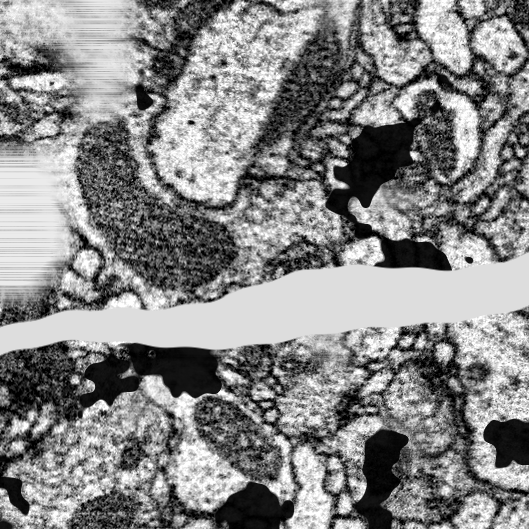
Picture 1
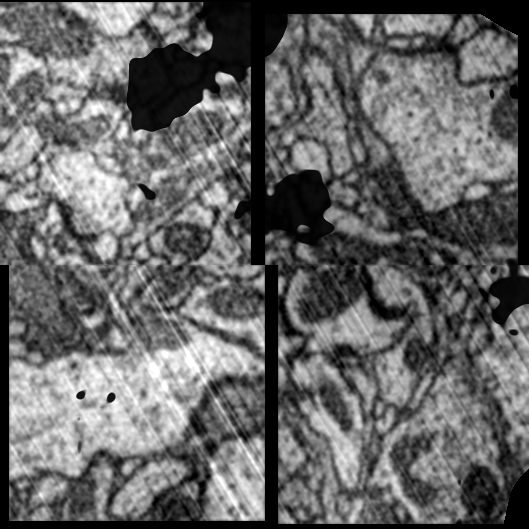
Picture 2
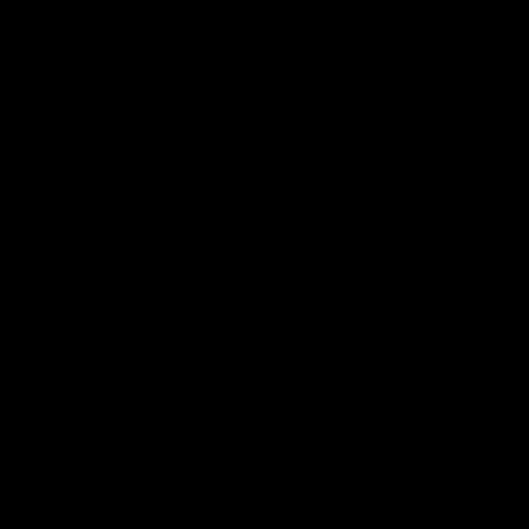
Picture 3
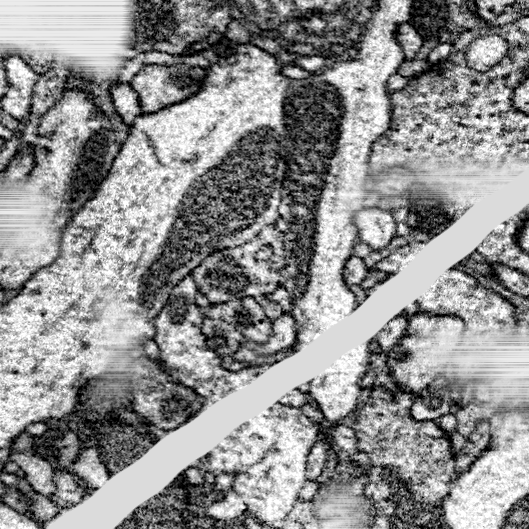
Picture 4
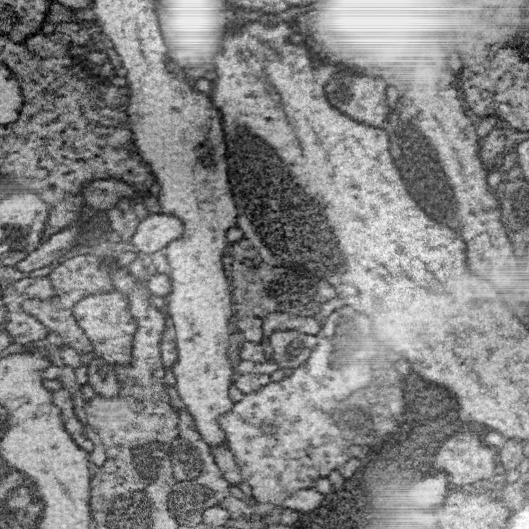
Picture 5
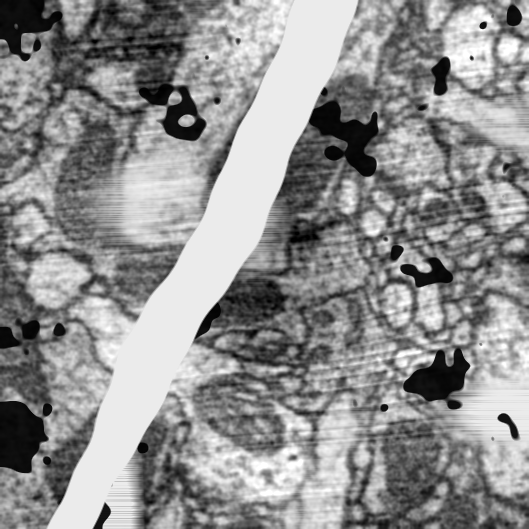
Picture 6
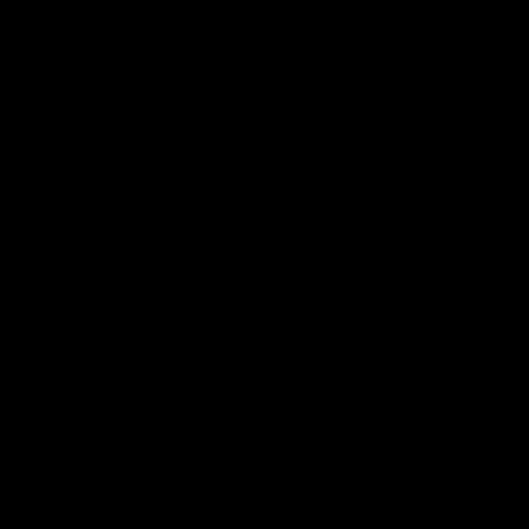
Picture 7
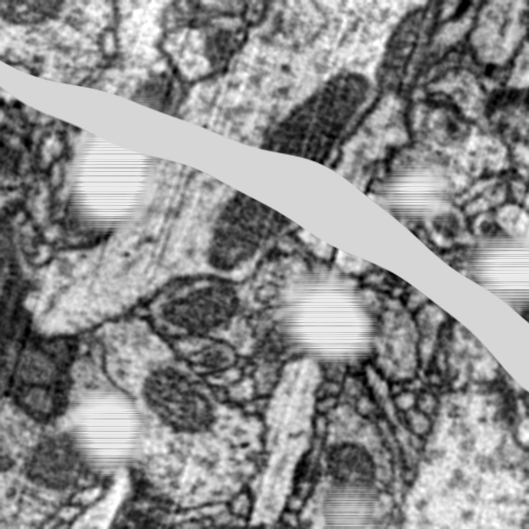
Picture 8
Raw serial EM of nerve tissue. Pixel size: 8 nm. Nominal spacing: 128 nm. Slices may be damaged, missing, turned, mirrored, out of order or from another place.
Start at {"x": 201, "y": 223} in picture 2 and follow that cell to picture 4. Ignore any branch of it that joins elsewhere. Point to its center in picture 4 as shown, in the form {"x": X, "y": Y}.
{"x": 251, "y": 318}

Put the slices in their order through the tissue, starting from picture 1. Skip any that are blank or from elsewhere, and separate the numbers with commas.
1, 6, 8, 5, 4, 2

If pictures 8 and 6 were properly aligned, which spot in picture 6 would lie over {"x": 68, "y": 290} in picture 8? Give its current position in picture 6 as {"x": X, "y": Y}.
{"x": 46, "y": 278}

